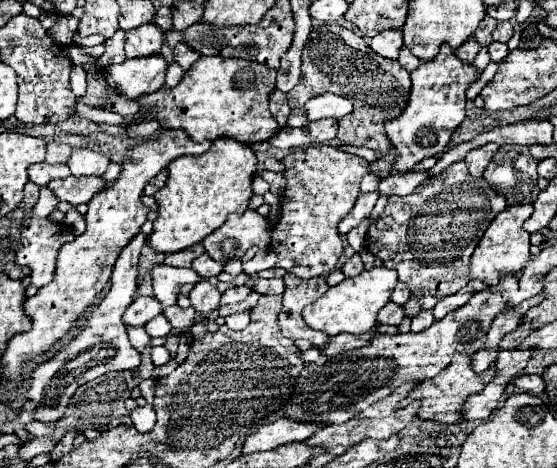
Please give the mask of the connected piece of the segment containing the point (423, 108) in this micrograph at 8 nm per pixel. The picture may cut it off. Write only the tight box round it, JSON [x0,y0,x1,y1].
[386,43,480,171]

